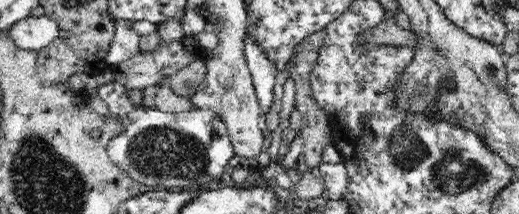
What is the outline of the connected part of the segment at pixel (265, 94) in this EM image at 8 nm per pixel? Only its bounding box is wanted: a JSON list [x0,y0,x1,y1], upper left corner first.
[244,31,277,113]

